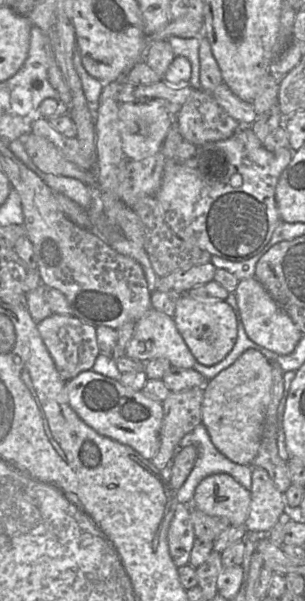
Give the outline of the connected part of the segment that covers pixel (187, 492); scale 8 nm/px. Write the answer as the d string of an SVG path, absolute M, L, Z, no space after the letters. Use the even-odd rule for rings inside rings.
M198 425L182 439L181 447L186 445L196 447L197 459L190 475L176 491L179 502L190 504L197 485L212 474L229 474L250 491L254 468L250 465L237 464L221 454L213 445L204 425Z

